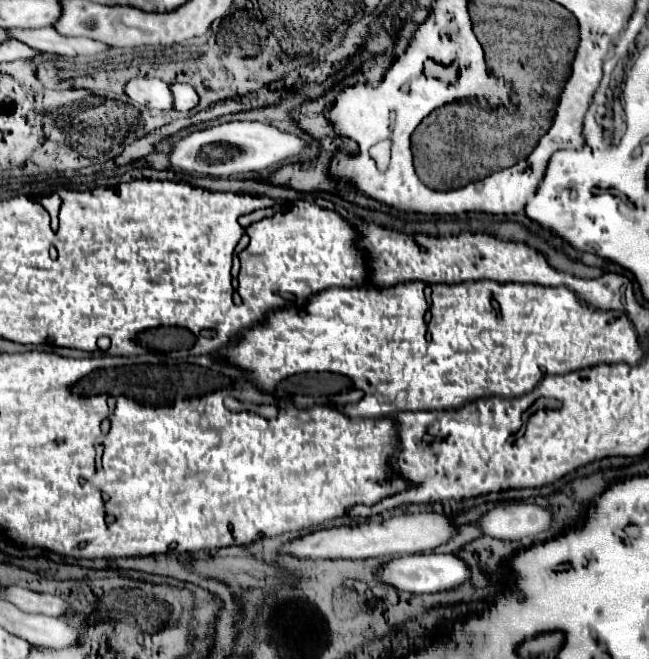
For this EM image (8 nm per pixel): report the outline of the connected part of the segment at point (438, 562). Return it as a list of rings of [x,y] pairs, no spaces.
[[[413,554],[413,556],[401,556],[385,562],[379,570],[379,580],[407,592],[415,594],[429,594],[439,590],[451,590],[455,586],[465,584],[471,578],[471,566],[455,556],[455,554]]]

